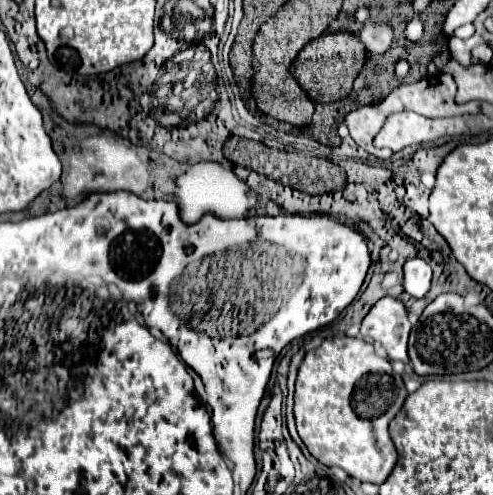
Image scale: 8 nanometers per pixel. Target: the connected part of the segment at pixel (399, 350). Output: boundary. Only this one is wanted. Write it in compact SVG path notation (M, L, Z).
M385 296L369 310L363 318L361 336L373 338L379 342L391 360L409 362L407 356L407 338L411 332L411 322L401 300Z

